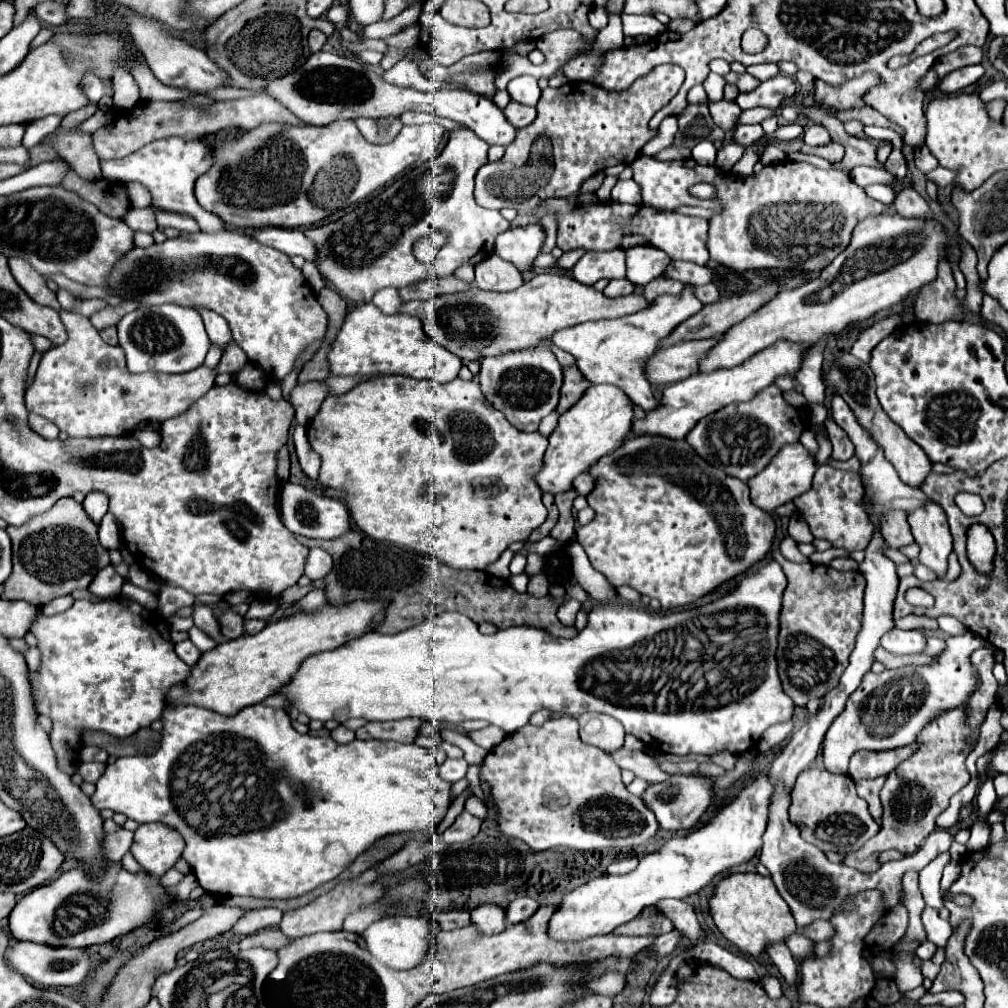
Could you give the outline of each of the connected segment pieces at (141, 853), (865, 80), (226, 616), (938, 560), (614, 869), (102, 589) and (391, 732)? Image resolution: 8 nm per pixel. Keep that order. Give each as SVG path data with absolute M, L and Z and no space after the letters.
M143 823L135 831L133 857L153 877L163 877L185 849L183 837L163 823Z
M865 73L863 77L849 79L841 87L831 87L817 79L815 81L815 101L835 111L845 111L849 107L863 107L865 103L861 97L877 83L879 83L879 77L875 73Z
M225 611L219 617L219 625L221 625L221 633L223 633L225 639L237 639L245 633L243 631L243 619L237 613L231 613L231 611Z
M929 503L909 513L909 525L915 543L921 547L919 561L929 567L937 579L943 579L947 573L947 557L953 551L953 537L945 511L937 503Z
M631 857L631 859L621 859L621 861L611 863L603 873L627 873L627 871L633 871L633 869L635 869L635 863L639 863L635 857Z
M103 567L95 579L91 581L89 585L89 591L95 595L95 597L101 597L101 599L109 599L109 597L117 597L121 593L121 587L123 587L125 579L111 567Z
M401 719L401 721L387 721L387 723L367 723L357 729L359 739L393 739L399 743L413 743L417 731L421 727L421 719Z

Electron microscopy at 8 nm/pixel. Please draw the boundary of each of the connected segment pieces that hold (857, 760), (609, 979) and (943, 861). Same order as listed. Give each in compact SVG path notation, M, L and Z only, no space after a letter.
M915 745L901 747L899 751L879 751L879 753L861 751L861 753L855 753L851 757L851 763L849 763L849 775L855 781L857 779L875 779L875 777L887 775L903 759L907 759L907 755L911 751L915 751Z
M615 971L601 975L599 979L595 979L595 983L591 983L591 991L607 997L617 997L623 989L625 989L625 975L619 975Z
M949 853L939 855L937 859L933 859L921 873L919 873L919 891L923 895L923 901L927 907L933 909L941 909L943 907L943 899L941 899L941 889L939 889L939 881L941 881L941 871L947 865L947 861L951 861Z

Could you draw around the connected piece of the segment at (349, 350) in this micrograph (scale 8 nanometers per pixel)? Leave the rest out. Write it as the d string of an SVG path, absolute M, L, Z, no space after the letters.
M363 303L345 317L341 331L329 351L329 365L333 375L395 373L415 379L429 379L435 383L449 383L457 379L463 361L427 339L419 319L411 315L383 315L373 303Z

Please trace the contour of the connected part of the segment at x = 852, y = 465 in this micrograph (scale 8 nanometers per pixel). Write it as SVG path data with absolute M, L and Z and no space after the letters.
M855 455L845 462L835 461L829 458L828 464L836 469L841 469L846 471L856 471L856 472L859 471L861 465L860 461Z

